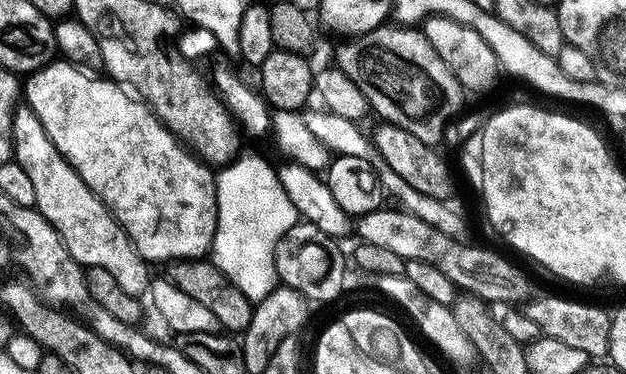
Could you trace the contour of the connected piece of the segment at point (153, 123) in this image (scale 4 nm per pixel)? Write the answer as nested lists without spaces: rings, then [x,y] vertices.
[[[52,61],[40,71],[30,72],[21,91],[26,106],[30,107],[37,121],[45,125],[49,141],[57,145],[81,181],[85,181],[85,185],[89,185],[89,189],[93,189],[96,197],[109,208],[113,218],[125,229],[129,241],[133,241],[137,253],[141,253],[148,264],[202,259],[210,252],[217,229],[215,175],[208,164],[195,158],[176,139],[146,102],[140,101],[110,78],[96,77],[66,61]]]

